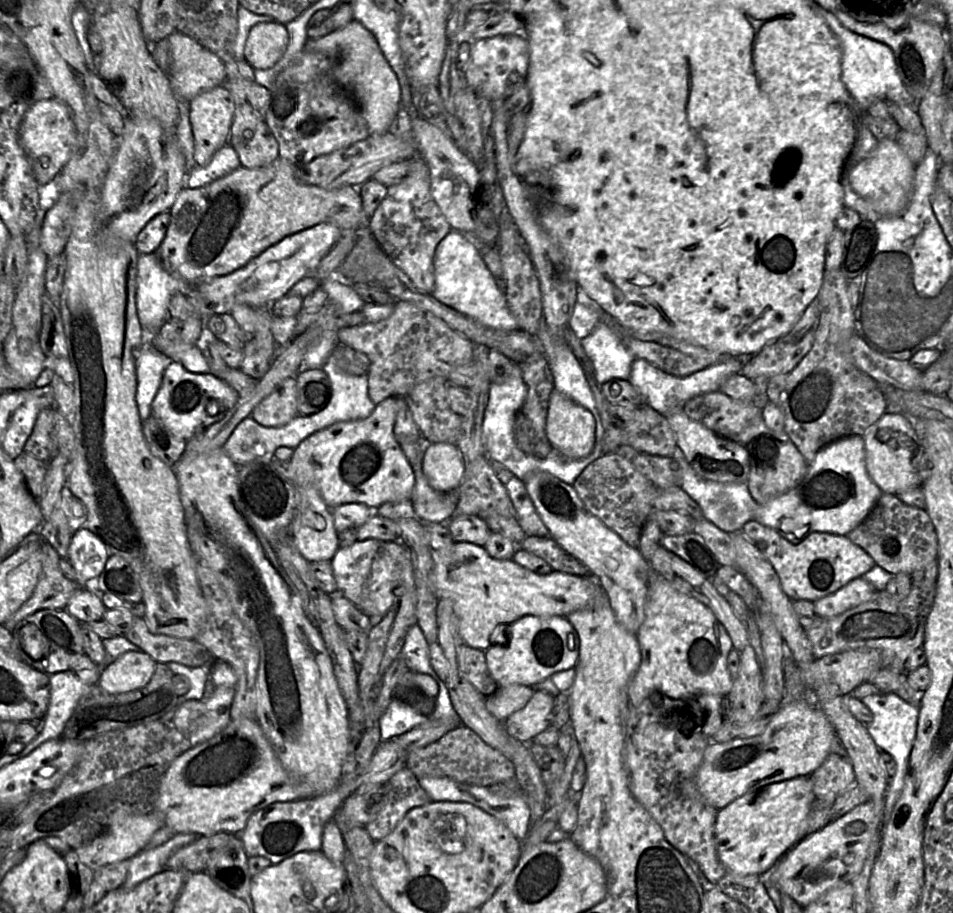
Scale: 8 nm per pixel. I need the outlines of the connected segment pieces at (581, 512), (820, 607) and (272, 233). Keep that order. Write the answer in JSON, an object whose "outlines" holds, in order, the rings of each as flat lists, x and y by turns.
{"outlines":[[[544,471,529,473,523,479,523,483,541,521,548,530,548,536,566,553,583,564,590,574,598,580,615,614,617,622,628,632,637,634,645,619,644,609,648,589,648,577,651,570,650,562,643,558,638,548,629,546,617,533,594,516,579,498,573,485,565,483]],[[863,577,851,580,837,591,814,601,819,616,835,616,871,600,878,590]],[[279,156,272,163,263,167,246,168,246,167,240,166,239,168,235,169,228,175,196,189,183,187,182,190,178,193,176,200,170,210,170,221,169,221,169,225,166,231,165,237,161,245,159,246,159,248,155,251,160,261,162,262,163,266,168,271,178,275,180,278,185,280,189,284,198,285,213,277,226,275,226,274,232,273,238,269,245,267,253,259,257,258,266,250,278,244,286,237,296,234,302,230,308,229,317,224,329,223,342,230,351,230,351,228,356,229,362,225,368,226,368,222,355,220,358,214,357,212,358,209,363,209,362,198,356,188,354,188,353,186,347,185,347,186,340,187,338,189,327,190,324,188,320,188,318,186,313,186,313,185,302,183,297,178,297,168,298,168,297,165]]]}

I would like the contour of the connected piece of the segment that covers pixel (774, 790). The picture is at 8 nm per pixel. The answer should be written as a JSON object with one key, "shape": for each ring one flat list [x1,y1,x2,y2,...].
{"shape":[[809,776,768,784,718,810,714,837,719,860,731,871,760,875,806,837,806,819,814,798]]}

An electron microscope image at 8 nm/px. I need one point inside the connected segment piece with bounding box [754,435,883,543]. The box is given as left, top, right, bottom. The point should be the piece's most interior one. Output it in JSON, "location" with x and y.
{"location":[836,494]}

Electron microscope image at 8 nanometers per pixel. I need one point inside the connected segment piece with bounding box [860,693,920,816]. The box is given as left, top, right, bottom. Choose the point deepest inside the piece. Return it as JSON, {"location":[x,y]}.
{"location":[894,726]}

